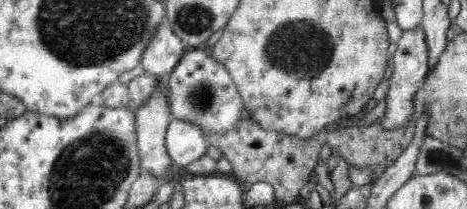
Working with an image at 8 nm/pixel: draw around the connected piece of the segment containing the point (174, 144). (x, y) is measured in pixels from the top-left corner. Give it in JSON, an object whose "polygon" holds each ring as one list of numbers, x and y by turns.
{"polygon":[[172,118,167,128,165,144,176,168,189,167,195,160,207,155,209,139,199,125]]}

